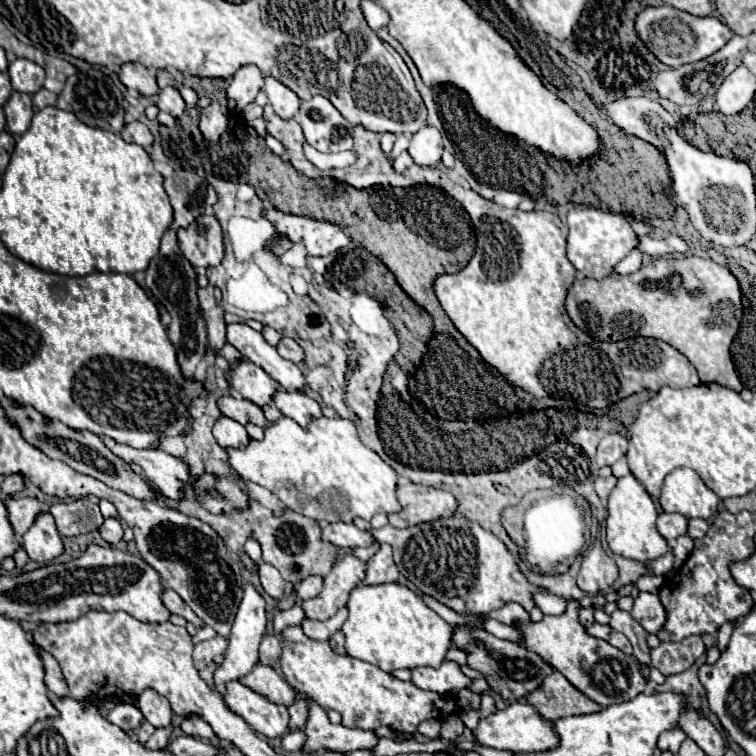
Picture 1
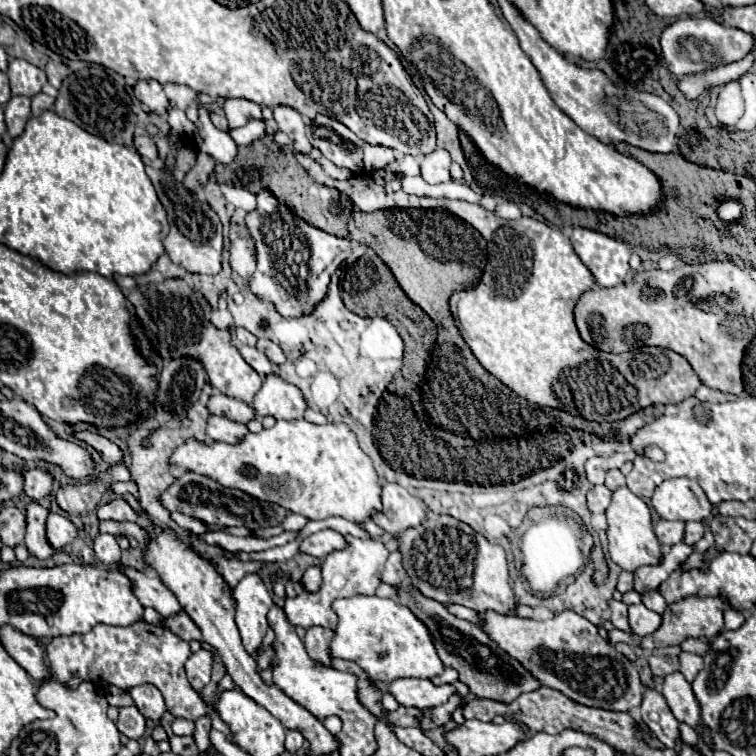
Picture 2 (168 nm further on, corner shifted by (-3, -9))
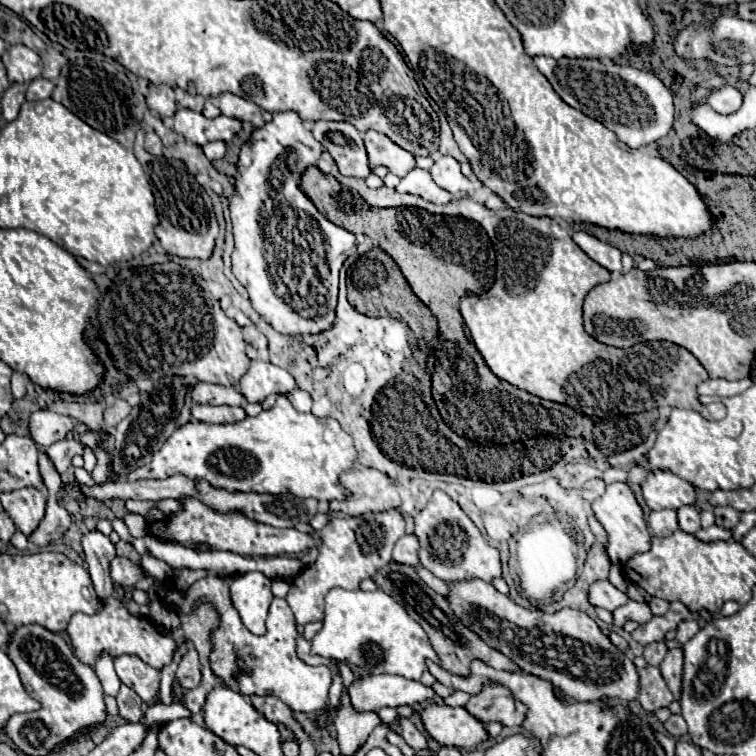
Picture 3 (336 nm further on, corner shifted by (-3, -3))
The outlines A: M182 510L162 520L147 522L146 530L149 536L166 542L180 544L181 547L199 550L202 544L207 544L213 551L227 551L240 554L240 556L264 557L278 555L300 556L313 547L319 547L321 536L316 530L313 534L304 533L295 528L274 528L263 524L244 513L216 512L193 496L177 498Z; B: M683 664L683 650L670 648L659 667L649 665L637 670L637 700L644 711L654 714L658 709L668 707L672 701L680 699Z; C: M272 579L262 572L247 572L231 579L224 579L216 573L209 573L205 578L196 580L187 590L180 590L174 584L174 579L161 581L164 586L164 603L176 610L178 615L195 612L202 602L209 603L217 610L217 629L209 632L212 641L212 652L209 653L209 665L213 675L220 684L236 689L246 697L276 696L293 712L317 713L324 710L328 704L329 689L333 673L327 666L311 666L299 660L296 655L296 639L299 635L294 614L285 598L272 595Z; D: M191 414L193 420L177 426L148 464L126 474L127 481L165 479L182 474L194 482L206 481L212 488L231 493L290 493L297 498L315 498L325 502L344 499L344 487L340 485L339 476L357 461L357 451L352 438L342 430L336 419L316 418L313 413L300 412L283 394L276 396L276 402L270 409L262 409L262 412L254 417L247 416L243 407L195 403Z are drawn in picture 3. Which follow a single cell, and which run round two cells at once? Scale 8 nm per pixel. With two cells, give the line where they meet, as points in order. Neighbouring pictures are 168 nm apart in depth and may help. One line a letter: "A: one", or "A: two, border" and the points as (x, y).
A: one
B: two, border (659, 666), (661, 676), (675, 699)
C: two, border (229, 579), (231, 604), (241, 623), (252, 634), (265, 631), (264, 622), (274, 597)
D: two, border (246, 415), (242, 419), (223, 423), (193, 420)

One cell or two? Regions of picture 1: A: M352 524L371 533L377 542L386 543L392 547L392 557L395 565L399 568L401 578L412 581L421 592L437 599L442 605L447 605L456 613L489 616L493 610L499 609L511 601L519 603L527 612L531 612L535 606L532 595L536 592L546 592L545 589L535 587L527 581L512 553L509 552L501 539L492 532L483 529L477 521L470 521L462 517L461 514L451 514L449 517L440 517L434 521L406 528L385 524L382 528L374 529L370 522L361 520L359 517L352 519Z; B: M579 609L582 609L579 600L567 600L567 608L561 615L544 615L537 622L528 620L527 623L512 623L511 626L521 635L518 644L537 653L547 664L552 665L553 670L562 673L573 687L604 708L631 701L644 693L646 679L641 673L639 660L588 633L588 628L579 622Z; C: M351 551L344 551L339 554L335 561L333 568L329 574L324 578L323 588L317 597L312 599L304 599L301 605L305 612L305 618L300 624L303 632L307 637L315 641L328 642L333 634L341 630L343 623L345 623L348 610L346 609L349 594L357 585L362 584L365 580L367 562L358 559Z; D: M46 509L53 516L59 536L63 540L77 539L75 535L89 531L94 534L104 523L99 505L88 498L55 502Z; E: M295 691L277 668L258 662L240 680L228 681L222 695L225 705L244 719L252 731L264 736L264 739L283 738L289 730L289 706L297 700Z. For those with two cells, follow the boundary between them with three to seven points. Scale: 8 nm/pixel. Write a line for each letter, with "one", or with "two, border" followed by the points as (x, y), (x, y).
A: one
B: one
C: two, border (345, 608), (342, 607), (336, 613), (323, 620), (306, 617)
D: one
E: two, border (239, 681), (269, 700), (282, 704), (287, 708)

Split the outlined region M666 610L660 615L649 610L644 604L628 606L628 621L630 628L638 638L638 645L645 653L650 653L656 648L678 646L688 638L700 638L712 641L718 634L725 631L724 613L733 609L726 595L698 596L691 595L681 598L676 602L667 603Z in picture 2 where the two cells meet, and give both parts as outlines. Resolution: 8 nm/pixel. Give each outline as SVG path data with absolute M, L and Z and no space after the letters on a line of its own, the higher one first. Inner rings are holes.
M723 594L718 596L691 595L676 602L667 603L667 605L666 610L661 615L662 624L660 628L653 634L638 639L638 645L645 653L650 653L656 648L678 646L688 638L700 638L710 642L722 631L725 631L724 613L726 610L733 609L730 601Z
M644 604L628 606L628 621L636 638L653 634L662 624L662 616L658 612L649 610Z

